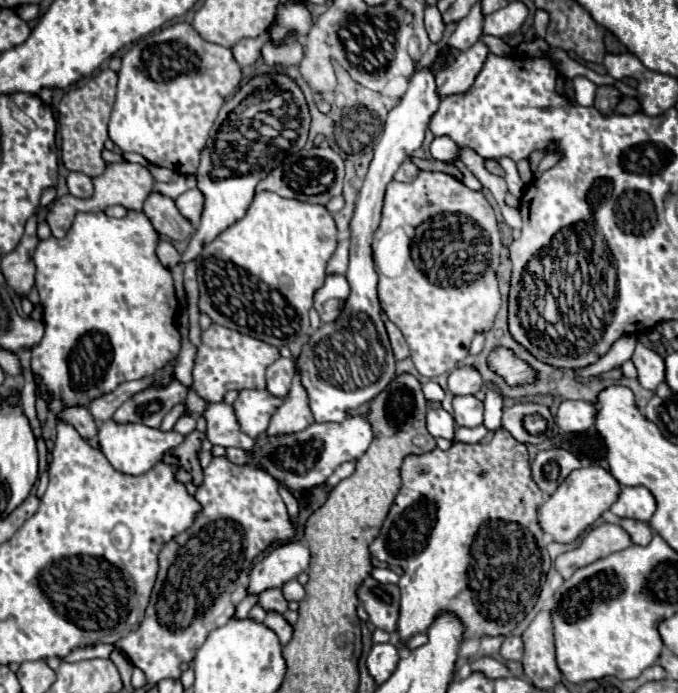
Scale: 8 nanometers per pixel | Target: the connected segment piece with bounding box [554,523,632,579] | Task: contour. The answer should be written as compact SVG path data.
M602 523L594 529L590 529L582 537L582 543L576 549L558 555L556 561L554 561L554 567L564 579L570 579L576 569L580 569L584 565L590 565L596 559L608 557L610 553L622 551L630 545L632 545L630 535L620 525Z

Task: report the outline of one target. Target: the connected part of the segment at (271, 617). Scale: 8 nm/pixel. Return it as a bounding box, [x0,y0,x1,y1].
[262,613,292,645]

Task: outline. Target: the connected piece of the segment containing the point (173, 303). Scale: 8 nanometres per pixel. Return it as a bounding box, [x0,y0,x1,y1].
[32,211,180,415]

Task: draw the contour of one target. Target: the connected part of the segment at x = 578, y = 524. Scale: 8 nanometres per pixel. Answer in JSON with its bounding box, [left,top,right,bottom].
[540,465,622,543]

